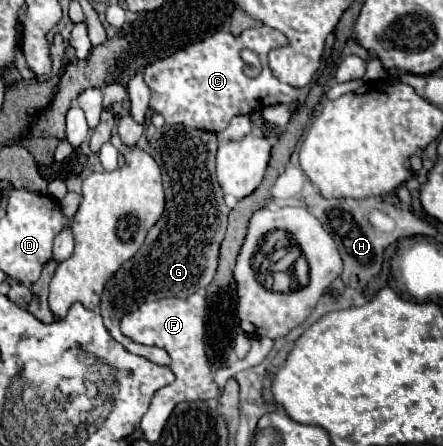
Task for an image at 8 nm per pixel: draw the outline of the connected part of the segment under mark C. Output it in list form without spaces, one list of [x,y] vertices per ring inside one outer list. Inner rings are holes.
[[[259,26],[245,30],[241,36],[229,32],[215,32],[201,42],[195,42],[183,50],[173,52],[167,58],[161,58],[143,68],[145,82],[151,90],[151,110],[161,114],[167,124],[183,124],[205,132],[221,132],[233,116],[251,114],[273,104],[291,102],[301,98],[301,90],[275,80],[269,74],[267,54],[273,48],[285,46],[287,38],[269,26]],[[249,48],[259,54],[263,70],[257,78],[247,78],[243,74],[243,60],[239,52]]]

